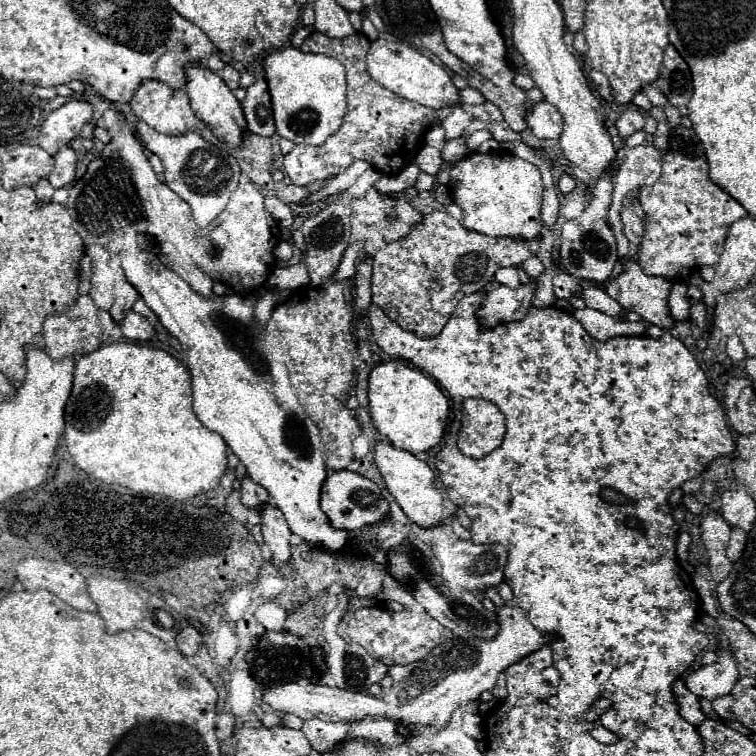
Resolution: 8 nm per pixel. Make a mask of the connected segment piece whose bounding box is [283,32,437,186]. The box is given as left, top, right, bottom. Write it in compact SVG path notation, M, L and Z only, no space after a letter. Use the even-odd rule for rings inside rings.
M313 32L305 38L301 50L329 54L337 58L347 70L347 96L349 108L343 116L341 128L331 134L321 146L295 146L289 154L283 156L283 170L287 178L297 186L309 186L311 182L325 180L329 176L345 172L353 162L367 160L385 174L397 174L407 168L423 148L423 136L429 126L435 124L435 112L427 106L409 102L385 86L377 84L367 68L365 56L369 52L369 40L365 34L351 34L345 38L329 38L321 32Z

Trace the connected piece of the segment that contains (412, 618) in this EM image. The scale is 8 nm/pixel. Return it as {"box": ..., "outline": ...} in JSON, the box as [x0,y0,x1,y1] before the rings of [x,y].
{"box":[347,606,453,666],"outline":[[[369,606],[369,608],[359,608],[357,612],[353,612],[349,626],[347,626],[347,636],[355,644],[363,646],[373,658],[391,666],[391,664],[409,664],[409,662],[421,660],[437,644],[451,640],[453,632],[441,626],[431,616],[427,616],[425,610],[415,612],[411,608],[405,608],[403,612],[393,612],[391,608]]]}

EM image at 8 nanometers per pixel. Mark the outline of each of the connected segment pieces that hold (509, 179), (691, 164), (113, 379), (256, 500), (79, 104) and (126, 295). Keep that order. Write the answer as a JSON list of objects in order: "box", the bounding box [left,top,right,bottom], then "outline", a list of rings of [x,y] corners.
[{"box":[451,152,543,236],"outline":[[[473,152],[451,166],[451,186],[455,190],[455,202],[463,210],[463,226],[489,236],[541,236],[541,202],[543,182],[535,164],[525,162],[513,154],[499,152]]]},{"box":[637,150,747,280],"outline":[[[675,150],[665,152],[659,180],[653,186],[641,188],[637,196],[647,214],[645,234],[637,248],[637,262],[643,272],[667,280],[677,280],[681,270],[715,266],[723,252],[729,226],[747,216],[747,210],[735,198],[709,180],[705,158],[689,158]]]},{"box":[65,342,227,500],"outline":[[[135,342],[101,346],[75,362],[73,392],[65,404],[67,452],[89,476],[107,484],[119,484],[133,494],[187,500],[209,492],[217,486],[225,472],[223,464],[227,464],[227,444],[219,434],[203,428],[193,414],[192,404],[190,373],[171,354]]]},{"box":[241,476,269,508],"outline":[[[249,476],[243,478],[241,482],[241,502],[245,506],[251,506],[251,508],[259,508],[263,506],[265,502],[269,500],[269,492],[265,492],[265,488],[257,482],[253,482]]]},{"box":[39,98,91,156],"outline":[[[71,98],[67,104],[53,110],[41,124],[39,130],[39,146],[51,156],[57,154],[59,142],[69,144],[79,138],[83,126],[91,122],[91,104],[81,98]]]},{"box":[109,278,139,322],"outline":[[[119,278],[117,284],[115,284],[115,302],[109,310],[111,318],[115,322],[121,322],[125,318],[125,314],[131,310],[133,302],[139,298],[139,292],[125,280],[125,278]]]}]

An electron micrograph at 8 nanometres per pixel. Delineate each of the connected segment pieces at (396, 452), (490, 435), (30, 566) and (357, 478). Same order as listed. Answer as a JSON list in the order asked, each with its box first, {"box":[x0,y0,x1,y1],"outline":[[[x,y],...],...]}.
[{"box":[375,442,443,528],"outline":[[[377,442],[375,444],[375,462],[377,468],[387,484],[387,490],[397,500],[397,504],[405,510],[411,522],[431,528],[443,524],[443,498],[435,483],[437,481],[433,468],[427,462],[420,460],[405,450],[393,448],[389,442]]]},{"box":[457,398,507,458],"outline":[[[467,398],[463,402],[465,420],[459,432],[457,446],[465,456],[483,458],[501,446],[507,426],[503,412],[489,400]]]},{"box":[15,558,97,612],"outline":[[[31,558],[31,560],[19,560],[15,572],[19,584],[25,590],[43,588],[75,610],[87,610],[87,612],[97,610],[97,606],[87,596],[83,576],[71,564],[45,558]]]},{"box":[321,470,389,530],"outline":[[[329,470],[329,476],[321,488],[321,510],[325,512],[333,528],[365,530],[387,516],[389,502],[377,488],[377,484],[367,480],[365,476],[349,470]]]}]

